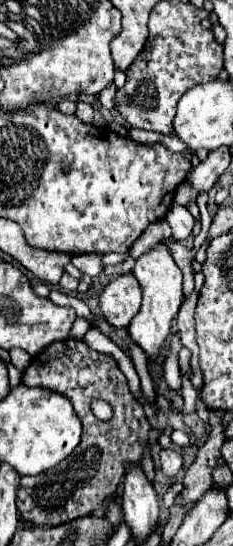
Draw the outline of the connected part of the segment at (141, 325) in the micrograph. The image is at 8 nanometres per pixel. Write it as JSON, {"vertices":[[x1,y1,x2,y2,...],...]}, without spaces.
{"vertices":[[158,243,148,253,136,259,132,273,142,285,142,307,138,315,132,319,128,333,132,341,140,345,148,355,156,355,164,347,164,341,170,333,170,325,182,303,182,271,174,263,170,249,164,243]]}

